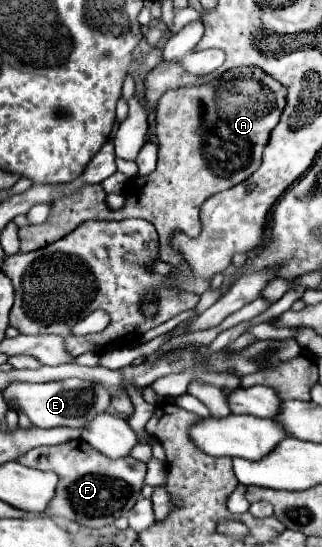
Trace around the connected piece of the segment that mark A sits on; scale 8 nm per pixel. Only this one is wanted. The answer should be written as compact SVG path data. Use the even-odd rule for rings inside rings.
M237 68L229 72L231 78L251 78L251 80L213 80L203 86L189 86L181 90L169 90L163 94L159 100L157 108L157 126L155 126L155 136L157 136L157 148L159 148L159 158L157 158L157 168L145 178L131 178L127 184L127 202L121 210L109 210L106 206L106 194L100 184L100 194L98 194L98 208L91 208L91 186L81 188L77 194L71 194L63 200L57 200L51 204L53 212L47 222L39 226L27 226L19 228L19 238L21 238L21 252L37 250L43 248L69 232L73 232L79 224L87 220L125 220L125 218L143 218L149 220L159 234L159 260L173 264L173 274L169 278L169 286L193 294L203 294L209 287L210 280L199 281L199 279L189 278L189 266L181 256L171 248L171 236L175 230L185 232L187 236L199 236L201 224L199 224L199 208L201 204L221 192L227 190L243 180L247 180L261 164L261 152L269 140L269 132L277 126L279 116L285 108L285 96L287 90L267 76L261 68ZM185 98L199 98L201 108L199 110L187 110L189 114L195 114L201 118L199 122L199 142L171 142L171 104L175 116L181 120L189 116L181 104Z

